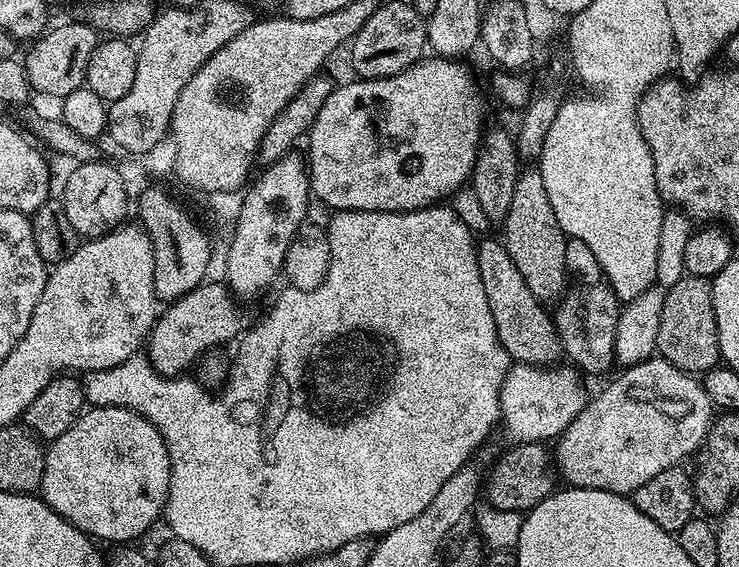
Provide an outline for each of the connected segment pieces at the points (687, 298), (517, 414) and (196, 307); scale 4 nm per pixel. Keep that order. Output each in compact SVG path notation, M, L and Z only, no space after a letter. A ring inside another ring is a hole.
M685 274L666 291L655 351L683 372L693 374L703 374L721 363L718 330L714 322L712 281L707 275Z
M521 363L509 367L500 391L500 418L512 444L555 441L586 405L588 394L584 392L581 375L571 367L560 367Z
M224 282L202 283L186 295L171 301L165 307L168 309L165 312L163 309L157 315L156 322L152 325L152 333L146 341L146 355L154 370L162 376L187 373L200 359L201 353L227 345L227 340L235 341L242 332L235 303L237 304L237 301Z

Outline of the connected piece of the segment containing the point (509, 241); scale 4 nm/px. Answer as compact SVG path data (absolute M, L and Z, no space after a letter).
M530 164L521 169L515 182L513 201L510 202L510 210L502 227L502 242L532 294L542 302L549 302L548 300L557 295L558 298L565 291L564 284L566 278L568 279L565 262L568 237L558 222L550 198L546 195L546 186L539 167Z

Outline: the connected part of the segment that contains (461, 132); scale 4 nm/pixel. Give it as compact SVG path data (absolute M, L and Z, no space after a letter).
M433 55L432 60L421 58L417 64L412 64L402 74L394 74L390 78L377 80L361 80L352 78L349 84L333 87L330 98L326 98L322 110L318 110L318 118L314 118L314 126L308 131L306 145L306 167L308 170L308 183L313 197L316 196L336 212L353 212L366 210L367 212L413 212L419 208L431 208L447 201L453 194L463 189L469 183L472 167L476 161L476 152L480 149L482 127L480 119L484 116L484 102L474 90L472 72L456 58L445 58Z

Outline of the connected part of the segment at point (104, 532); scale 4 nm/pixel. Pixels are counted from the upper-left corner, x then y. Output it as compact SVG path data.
M89 407L81 412L75 422L70 426L70 430L66 430L58 439L51 441L47 445L44 453L44 469L42 470L42 482L40 483L38 492L46 503L53 508L58 514L62 514L62 518L66 518L66 522L70 522L74 526L78 526L78 530L82 530L90 537L97 541L109 540L109 545L124 546L129 542L136 542L143 532L148 532L152 528L155 520L159 521L164 514L164 503L168 497L170 490L170 454L166 450L166 442L162 438L162 434L158 434L158 430L150 423L142 414L138 414L129 408L98 408Z

